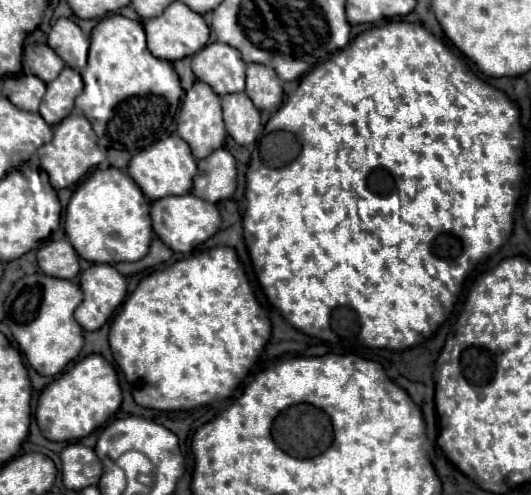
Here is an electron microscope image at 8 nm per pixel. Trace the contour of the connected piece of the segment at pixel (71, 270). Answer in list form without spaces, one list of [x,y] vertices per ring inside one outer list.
[[[66,238],[52,240],[38,250],[38,266],[44,274],[54,278],[74,278],[78,274],[78,254]]]

